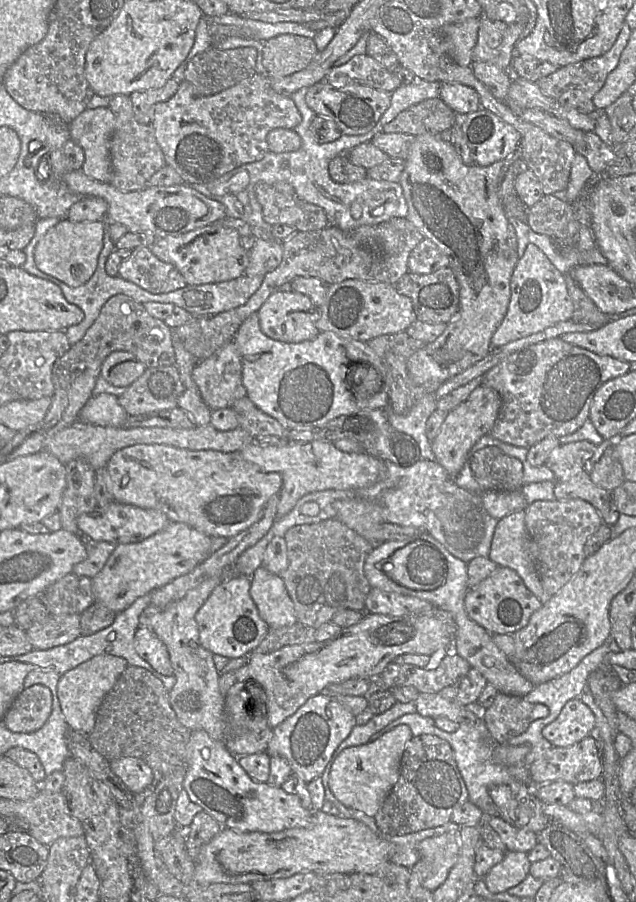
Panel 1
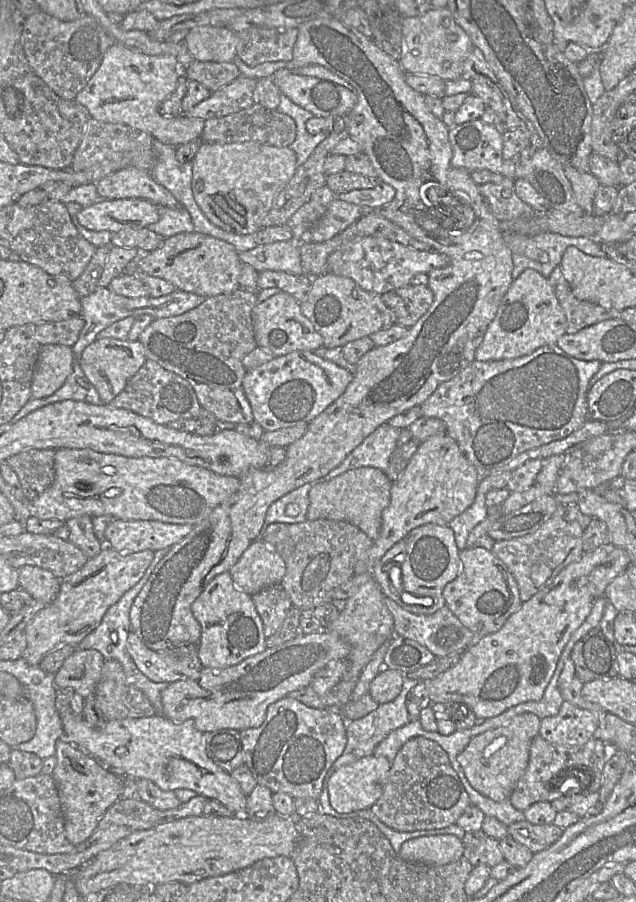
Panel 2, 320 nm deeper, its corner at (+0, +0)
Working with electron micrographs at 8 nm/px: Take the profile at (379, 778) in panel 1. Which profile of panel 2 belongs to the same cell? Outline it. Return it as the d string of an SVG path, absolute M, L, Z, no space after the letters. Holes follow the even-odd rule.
M370 755L336 770L328 781L329 800L339 813L371 808L381 797L392 763L385 757Z

